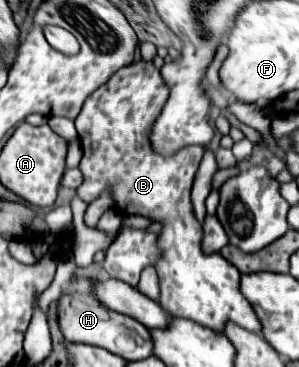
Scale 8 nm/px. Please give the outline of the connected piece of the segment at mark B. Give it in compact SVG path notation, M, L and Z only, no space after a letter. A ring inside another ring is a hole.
M139 61L131 63L129 67L123 67L123 71L117 71L105 87L99 87L83 105L81 113L75 119L75 127L81 139L83 147L83 159L81 159L81 173L85 177L83 185L77 189L77 195L91 203L105 187L111 187L115 209L123 215L145 215L153 217L155 221L163 223L163 229L159 233L159 247L163 249L163 257L157 261L155 269L159 275L161 285L161 307L165 307L173 317L191 319L203 327L209 327L211 331L217 331L225 335L227 323L235 323L247 331L261 333L261 321L255 315L251 303L241 293L241 273L237 267L233 267L227 259L221 255L207 255L201 249L203 229L197 223L193 209L191 209L191 187L197 173L197 167L201 163L201 157L205 153L203 147L187 147L185 151L179 151L173 155L173 159L161 159L159 155L153 155L153 149L149 149L149 131L153 125L153 119L157 119L161 107L165 105L165 99L169 97L169 91L159 75L159 69L151 61Z

